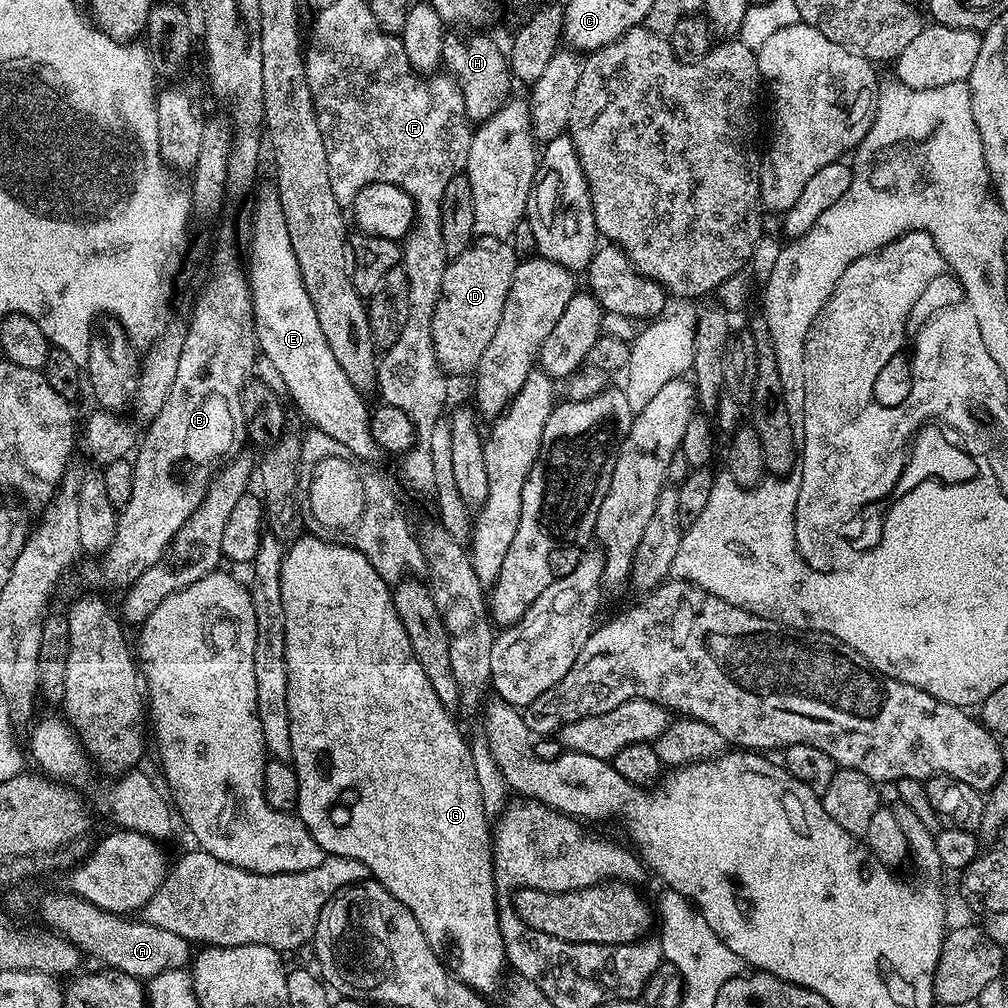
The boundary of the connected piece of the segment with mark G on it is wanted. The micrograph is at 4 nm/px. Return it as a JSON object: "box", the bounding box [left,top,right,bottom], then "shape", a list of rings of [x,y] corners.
{"box":[280,534,506,994],"shape":[[[304,534],[287,545],[284,561],[282,562],[282,578],[280,581],[282,582],[282,610],[286,610],[286,670],[288,671],[286,706],[290,714],[290,750],[292,751],[290,763],[296,769],[296,777],[298,778],[298,802],[296,803],[295,815],[299,816],[300,821],[308,827],[314,842],[318,842],[318,846],[325,854],[341,856],[342,858],[354,858],[365,864],[368,868],[369,877],[377,880],[390,894],[394,894],[394,898],[398,898],[398,902],[402,902],[402,906],[406,906],[410,910],[410,914],[414,914],[414,918],[418,918],[418,926],[422,926],[422,934],[426,934],[426,938],[432,943],[433,948],[443,953],[446,957],[446,963],[455,974],[456,979],[470,985],[478,993],[489,994],[488,992],[494,991],[499,986],[500,975],[503,974],[504,968],[506,970],[505,946],[503,936],[499,932],[499,910],[501,905],[496,902],[498,889],[494,878],[494,866],[492,865],[494,832],[490,827],[490,818],[485,814],[482,806],[482,790],[478,790],[478,773],[474,771],[474,758],[472,757],[472,745],[469,737],[467,735],[464,737],[460,733],[460,728],[456,725],[455,718],[452,717],[455,715],[449,708],[442,706],[438,694],[434,694],[434,686],[430,686],[430,678],[426,678],[426,670],[422,670],[422,662],[418,662],[418,658],[414,656],[414,646],[410,644],[410,638],[406,636],[406,626],[402,626],[402,618],[398,618],[398,610],[392,601],[393,589],[390,587],[389,581],[380,577],[380,573],[367,560],[366,554],[362,554],[357,549],[349,548],[346,545],[320,540],[315,534]]]}

